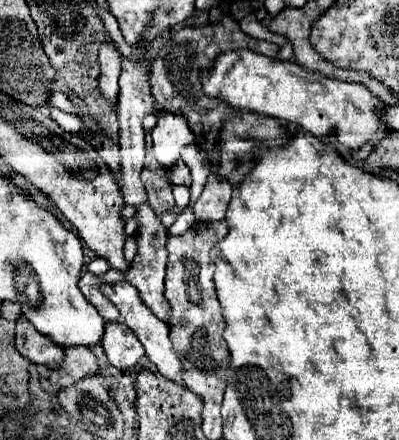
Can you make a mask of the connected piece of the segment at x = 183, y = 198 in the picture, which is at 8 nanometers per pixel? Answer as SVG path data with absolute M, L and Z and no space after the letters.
M174 186L174 200L178 208L186 208L190 202L190 186Z

